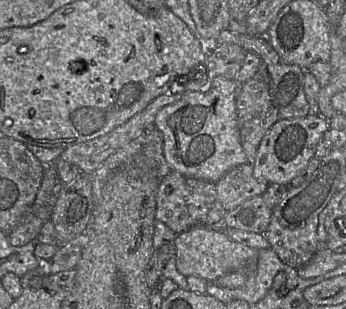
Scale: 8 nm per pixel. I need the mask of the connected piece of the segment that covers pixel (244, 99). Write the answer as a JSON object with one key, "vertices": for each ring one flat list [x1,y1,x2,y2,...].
{"vertices":[[225,29,217,37,217,44,222,43,237,44,261,59,256,74,240,84,236,100,241,143,248,161,253,164,261,140,276,122,309,116,309,104,304,91,306,71,298,65,284,63,264,36,250,36,246,32]]}

